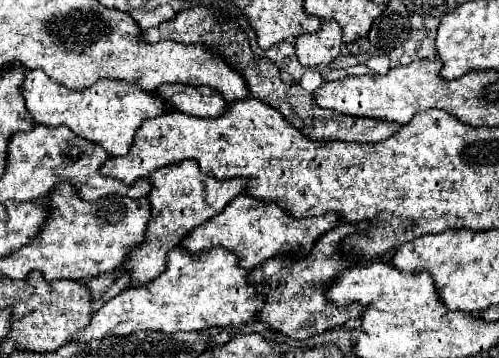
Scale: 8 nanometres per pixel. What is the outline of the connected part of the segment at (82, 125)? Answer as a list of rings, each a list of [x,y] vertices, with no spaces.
[[[42,70],[26,72],[22,82],[22,96],[26,100],[26,110],[30,112],[36,124],[44,126],[66,126],[76,136],[90,140],[102,146],[110,156],[126,156],[132,146],[134,132],[142,126],[144,120],[160,116],[162,112],[170,110],[168,104],[158,100],[152,92],[140,90],[134,84],[120,82],[120,80],[98,80],[92,88],[82,92],[72,92],[62,88],[58,82],[50,80]]]

